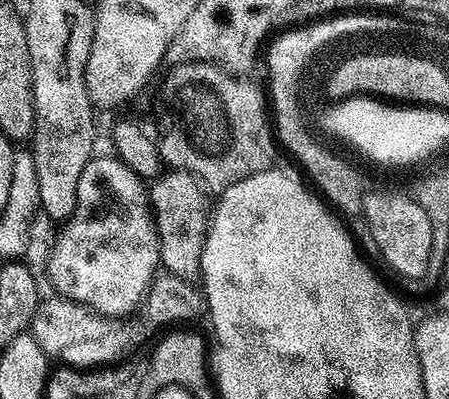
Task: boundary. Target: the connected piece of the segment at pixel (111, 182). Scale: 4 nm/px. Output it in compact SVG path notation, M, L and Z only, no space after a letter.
M92 157L84 165L84 173L80 173L80 183L76 185L78 194L78 204L73 215L61 224L62 232L54 239L54 248L50 251L50 260L46 263L46 275L50 278L50 283L55 287L57 294L64 299L70 299L73 303L79 303L90 308L91 311L97 311L103 317L125 317L133 315L138 310L140 304L146 298L146 290L150 287L150 282L154 280L156 272L160 267L158 258L158 230L154 228L154 216L150 210L150 201L148 198L148 187L143 180L138 178L128 165L124 165L121 159L111 157L111 159L98 159Z

